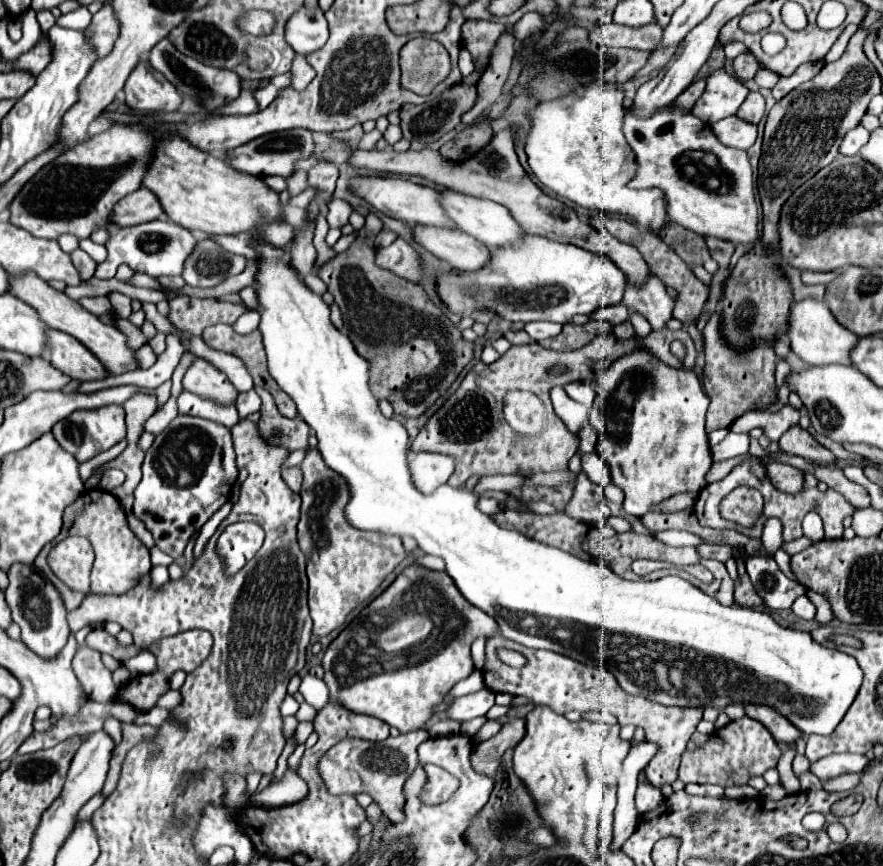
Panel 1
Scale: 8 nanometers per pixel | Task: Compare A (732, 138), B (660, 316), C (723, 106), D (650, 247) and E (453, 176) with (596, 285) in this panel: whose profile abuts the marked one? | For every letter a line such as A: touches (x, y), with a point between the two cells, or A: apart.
A: apart
B: touches (623, 294)
C: apart
D: apart
E: touches (584, 249)

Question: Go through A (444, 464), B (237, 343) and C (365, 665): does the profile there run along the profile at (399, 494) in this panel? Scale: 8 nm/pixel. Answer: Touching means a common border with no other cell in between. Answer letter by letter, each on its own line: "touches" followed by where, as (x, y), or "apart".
A: touches (415, 484)
B: touches (271, 374)
C: touches (472, 603)

